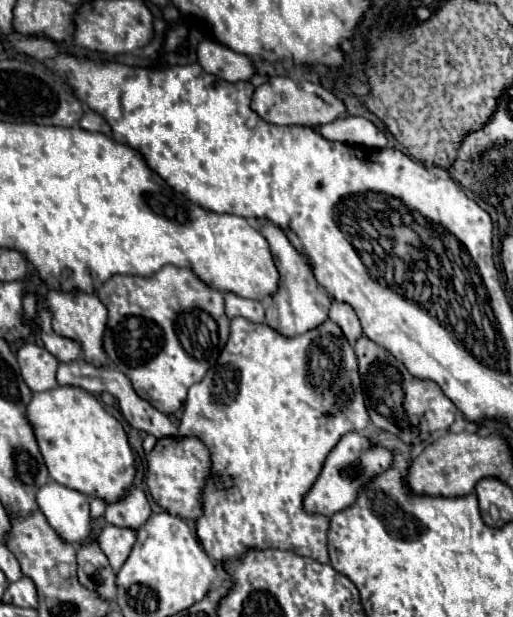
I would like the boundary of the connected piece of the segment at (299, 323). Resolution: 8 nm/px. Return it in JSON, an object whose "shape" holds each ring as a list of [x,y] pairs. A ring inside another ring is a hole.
{"shape":[[[259,221],[263,225],[263,235],[271,245],[271,253],[275,259],[275,265],[279,269],[279,289],[277,293],[271,297],[271,301],[267,301],[265,307],[265,319],[267,325],[273,327],[275,331],[279,331],[285,337],[293,337],[293,335],[303,334],[313,327],[319,327],[323,321],[327,321],[329,317],[329,309],[331,309],[331,299],[327,297],[327,293],[317,285],[311,267],[303,261],[303,257],[295,251],[295,247],[289,243],[289,239],[285,237],[285,233],[273,225],[271,221]]]}

